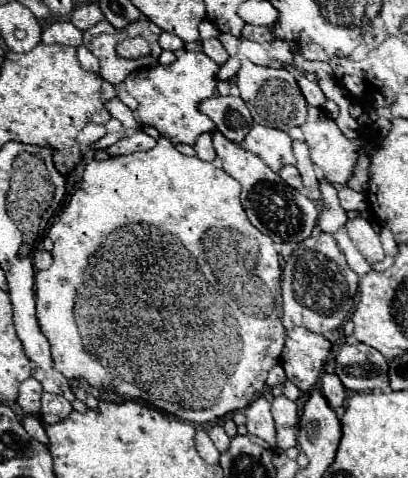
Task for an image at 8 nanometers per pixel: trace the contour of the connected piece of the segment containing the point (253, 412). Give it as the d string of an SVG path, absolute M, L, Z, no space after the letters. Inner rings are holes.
M264 397L254 399L248 407L246 407L246 429L248 433L264 439L266 443L274 445L276 441L276 433L274 433L274 419L270 413L270 401L266 401Z

